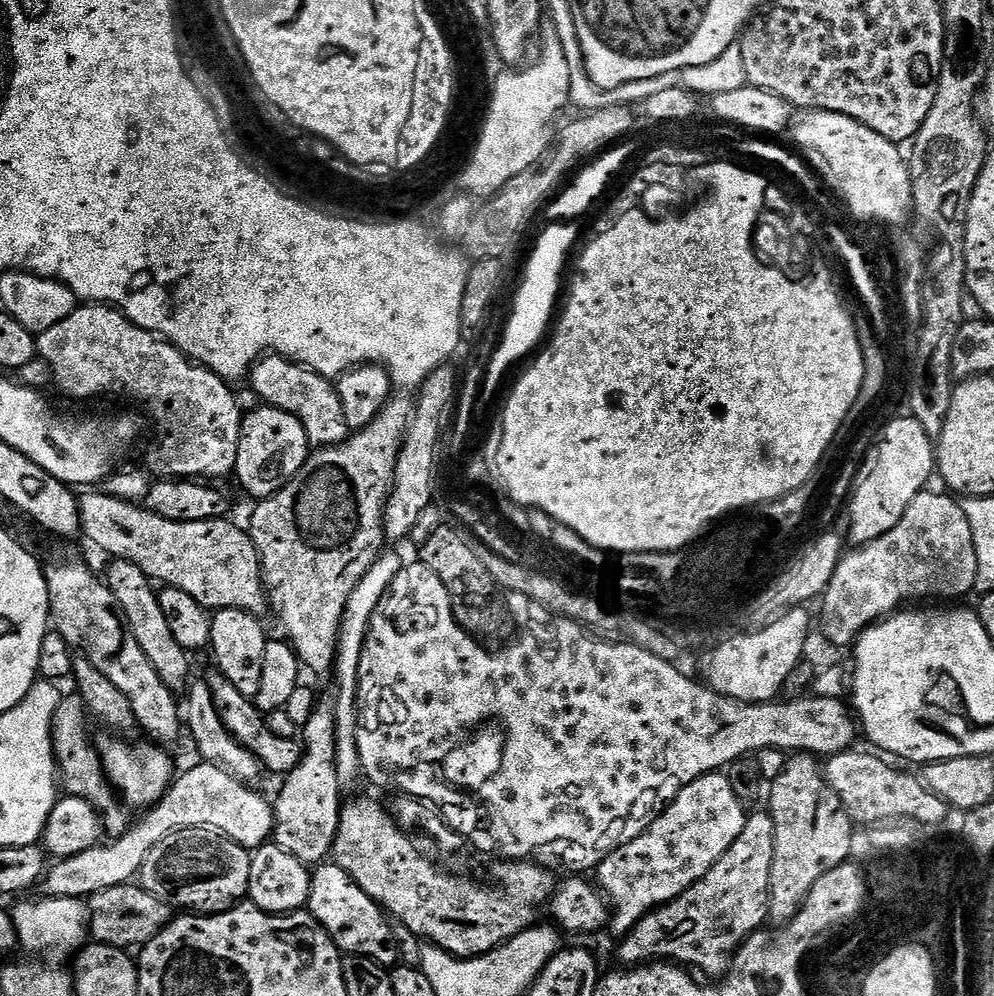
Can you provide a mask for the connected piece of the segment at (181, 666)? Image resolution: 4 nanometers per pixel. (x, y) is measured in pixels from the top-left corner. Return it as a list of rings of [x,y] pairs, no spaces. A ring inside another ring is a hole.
[[[112,560],[109,565],[106,583],[108,589],[114,594],[120,613],[123,614],[124,621],[128,624],[130,634],[134,634],[134,642],[142,646],[142,654],[150,658],[150,666],[158,670],[158,678],[166,682],[166,686],[172,693],[179,693],[179,688],[187,689],[190,684],[188,675],[192,672],[192,664],[188,661],[191,660],[190,653],[182,646],[178,646],[178,641],[174,639],[170,625],[166,623],[166,617],[162,614],[160,598],[153,580],[142,570],[138,570],[134,562]]]

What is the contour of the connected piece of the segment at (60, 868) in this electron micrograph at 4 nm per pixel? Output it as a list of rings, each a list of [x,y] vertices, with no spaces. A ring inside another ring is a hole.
[[[197,762],[189,772],[184,772],[173,779],[171,786],[165,790],[164,796],[144,816],[128,827],[126,834],[116,836],[107,844],[101,843],[82,854],[74,854],[65,860],[56,860],[44,874],[38,885],[41,897],[70,898],[79,900],[98,894],[102,890],[110,890],[110,886],[131,884],[139,877],[142,862],[146,862],[146,854],[162,842],[162,838],[170,838],[178,830],[191,828],[213,828],[229,836],[242,847],[255,850],[269,843],[272,836],[273,805],[264,796],[255,792],[256,788],[237,780],[224,767],[207,762]]]

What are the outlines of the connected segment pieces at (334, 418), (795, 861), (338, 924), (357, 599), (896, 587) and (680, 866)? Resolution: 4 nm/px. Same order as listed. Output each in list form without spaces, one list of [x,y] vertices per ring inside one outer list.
[[[265,354],[252,365],[250,380],[256,383],[256,392],[265,405],[286,410],[286,414],[294,414],[304,423],[306,438],[313,449],[333,448],[348,439],[350,429],[346,414],[342,414],[342,398],[338,398],[336,385],[329,377],[284,356]]]
[[[792,754],[787,757],[784,769],[776,776],[772,784],[772,793],[767,793],[767,811],[774,822],[774,862],[770,866],[770,890],[768,891],[768,914],[780,926],[787,925],[796,919],[798,910],[807,900],[814,882],[830,870],[845,863],[852,852],[852,828],[854,822],[848,811],[842,806],[838,794],[824,777],[821,761],[811,754]]]
[[[325,862],[312,872],[312,885],[308,895],[307,911],[312,913],[317,924],[326,930],[326,934],[340,949],[341,953],[349,956],[365,956],[374,962],[385,966],[397,963],[398,953],[396,939],[392,933],[392,924],[383,908],[362,890],[334,862]]]
[[[385,551],[379,559],[372,564],[371,569],[360,579],[358,586],[351,592],[347,600],[347,608],[344,611],[344,621],[340,628],[340,639],[337,645],[336,675],[338,674],[338,698],[335,699],[335,752],[336,752],[336,773],[338,784],[342,790],[354,788],[359,780],[362,780],[363,768],[361,766],[361,755],[358,754],[357,726],[359,718],[359,697],[360,697],[360,666],[361,654],[365,646],[365,636],[369,630],[370,618],[377,609],[378,602],[387,596],[390,585],[394,578],[406,566],[396,552]]]
[[[947,491],[920,492],[910,507],[906,509],[904,520],[890,530],[890,534],[882,534],[874,542],[853,547],[841,556],[834,570],[834,578],[826,586],[824,595],[819,601],[818,628],[836,648],[851,649],[859,636],[873,624],[889,617],[907,600],[924,600],[920,602],[956,602],[959,596],[967,594],[971,588],[977,587],[978,550],[974,550],[974,534],[970,530],[970,522],[966,522],[966,514],[962,510],[960,500]]]
[[[707,772],[687,784],[634,842],[626,842],[605,858],[594,870],[594,880],[610,909],[610,929],[616,938],[627,936],[642,917],[701,880],[734,846],[745,819],[745,805],[735,796],[727,775]]]

